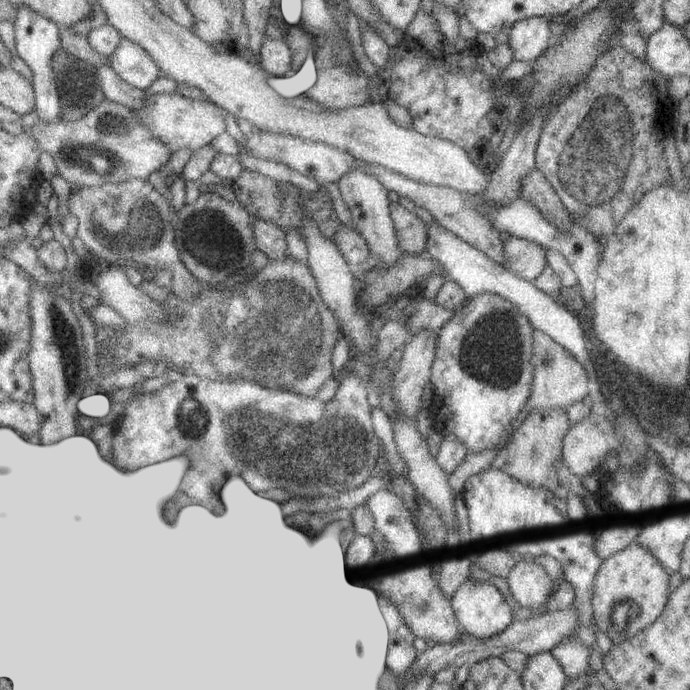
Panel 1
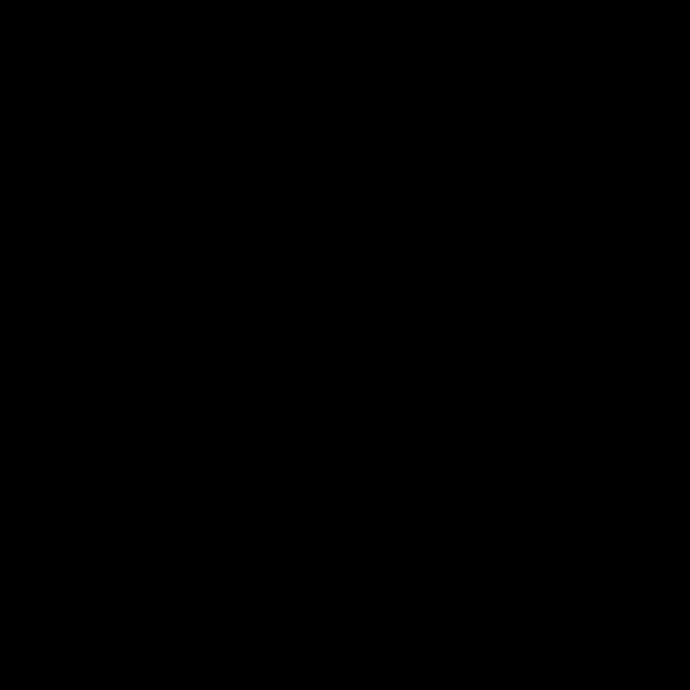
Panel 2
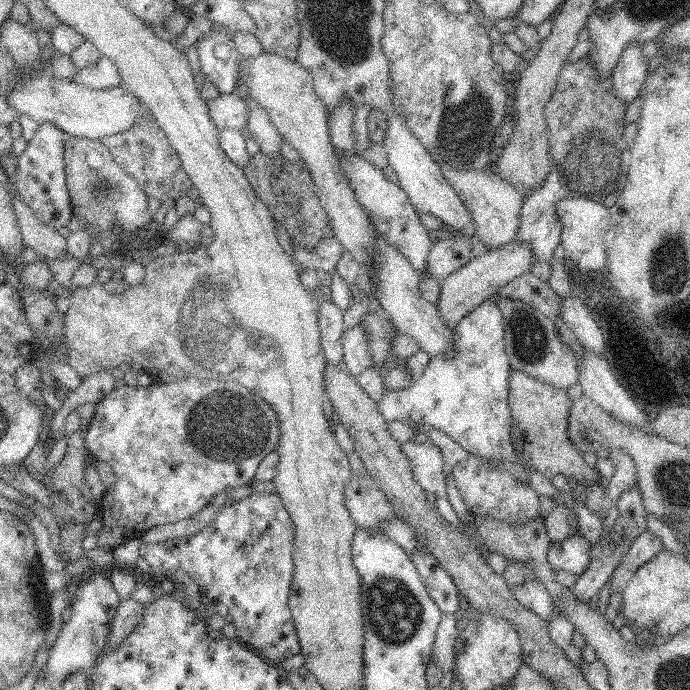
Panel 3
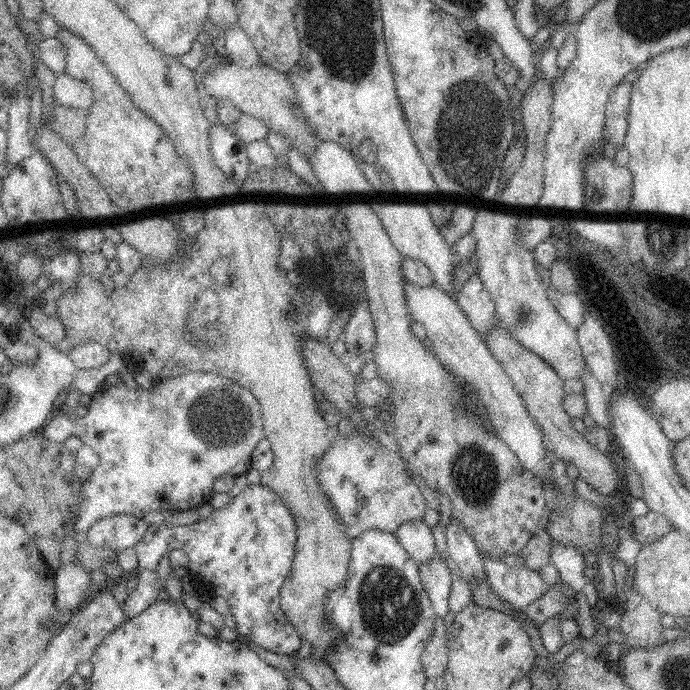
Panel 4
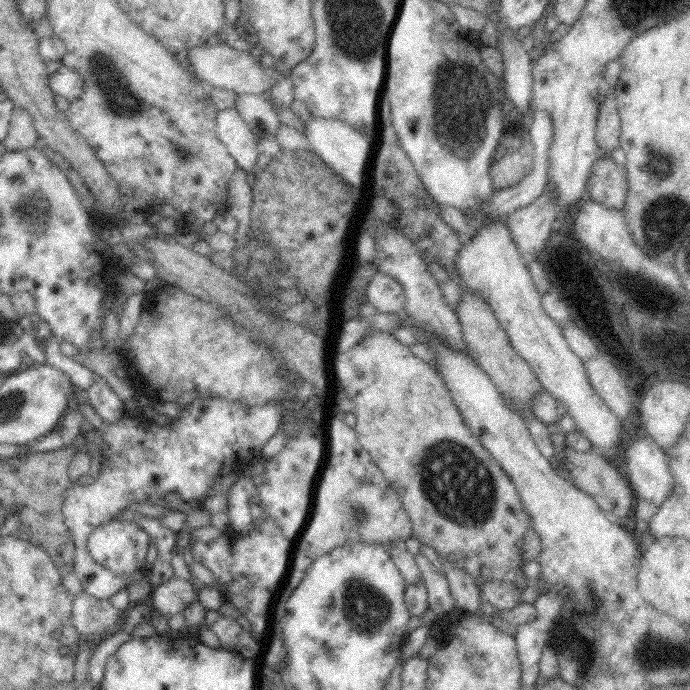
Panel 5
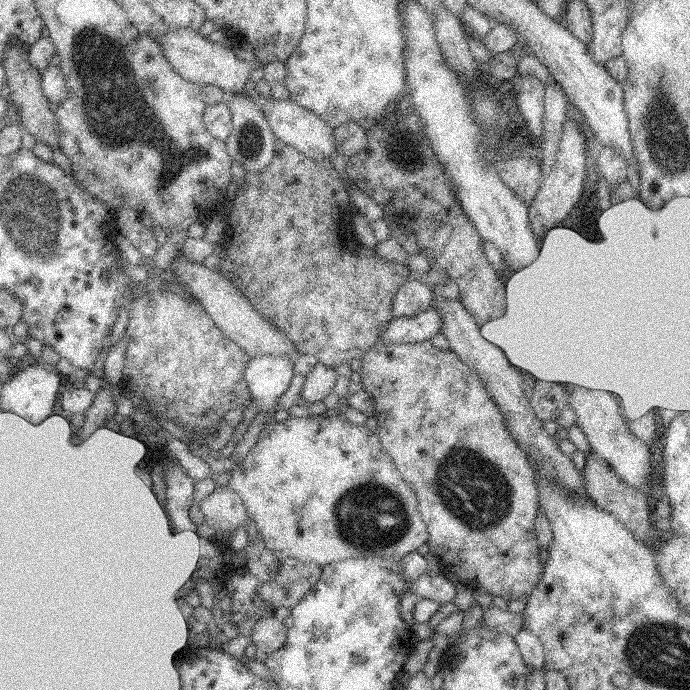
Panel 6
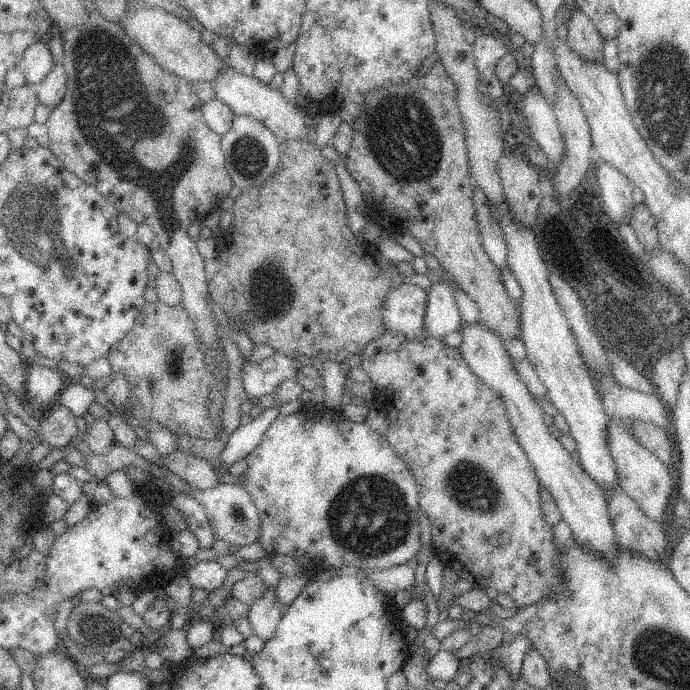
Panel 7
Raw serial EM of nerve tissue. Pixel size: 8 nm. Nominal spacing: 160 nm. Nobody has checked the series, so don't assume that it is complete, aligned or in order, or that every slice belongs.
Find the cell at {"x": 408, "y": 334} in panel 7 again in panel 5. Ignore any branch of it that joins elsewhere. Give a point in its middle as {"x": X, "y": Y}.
{"x": 386, "y": 296}

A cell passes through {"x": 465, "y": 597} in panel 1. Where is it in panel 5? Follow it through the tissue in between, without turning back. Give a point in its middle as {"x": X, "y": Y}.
{"x": 472, "y": 677}

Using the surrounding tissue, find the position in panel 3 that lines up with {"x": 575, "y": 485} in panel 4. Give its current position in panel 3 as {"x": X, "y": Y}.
{"x": 575, "y": 495}

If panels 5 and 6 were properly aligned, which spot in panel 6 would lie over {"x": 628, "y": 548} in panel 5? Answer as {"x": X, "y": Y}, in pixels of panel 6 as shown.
{"x": 633, "y": 549}

